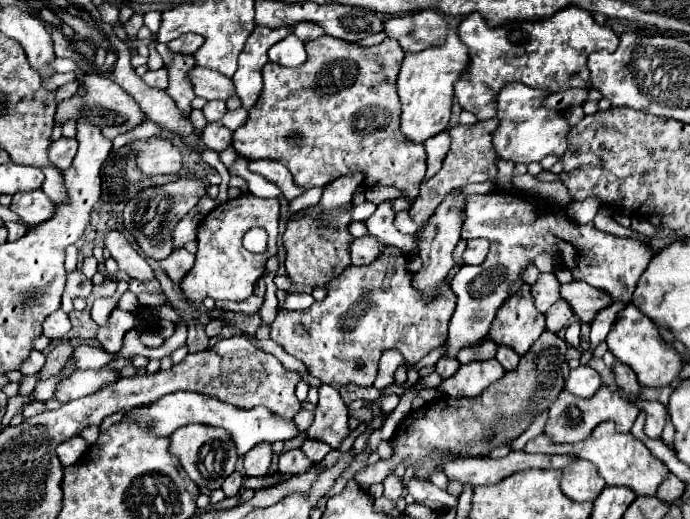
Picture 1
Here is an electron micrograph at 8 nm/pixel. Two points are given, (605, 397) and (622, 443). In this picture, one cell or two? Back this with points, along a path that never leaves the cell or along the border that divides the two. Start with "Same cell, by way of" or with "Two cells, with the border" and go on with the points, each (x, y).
Two cells, with the border (542, 432), (550, 435), (551, 439), (558, 444), (585, 440), (587, 435), (590, 435), (598, 424), (605, 421), (614, 421), (619, 433), (630, 432)

